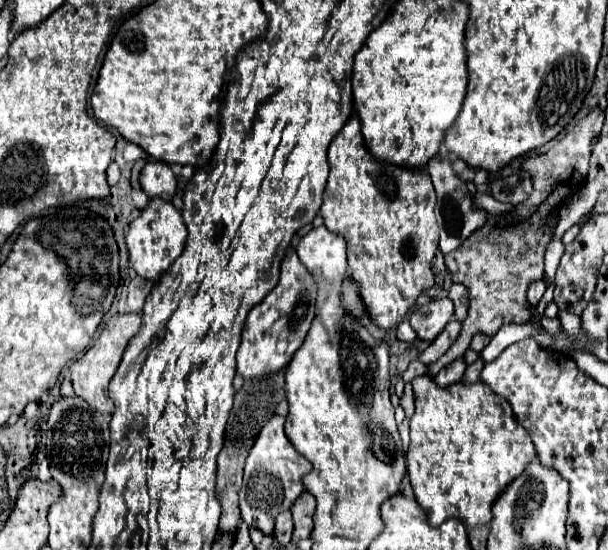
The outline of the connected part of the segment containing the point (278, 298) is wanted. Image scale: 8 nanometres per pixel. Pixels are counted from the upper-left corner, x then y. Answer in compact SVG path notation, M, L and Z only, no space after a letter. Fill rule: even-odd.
M289 249L281 263L281 279L277 287L269 291L269 295L247 315L247 323L241 335L241 347L237 351L237 373L243 375L243 379L279 371L291 361L315 317L315 299L317 285L313 281L313 275L299 261L295 249Z

